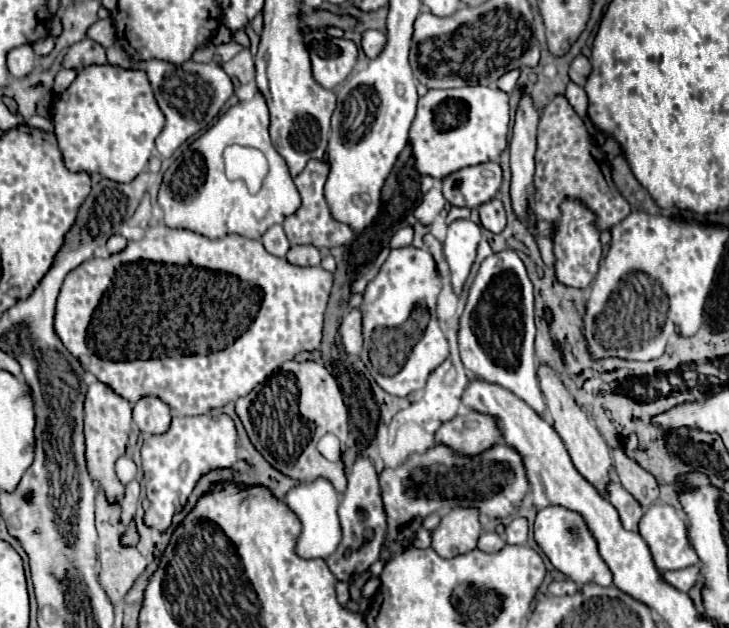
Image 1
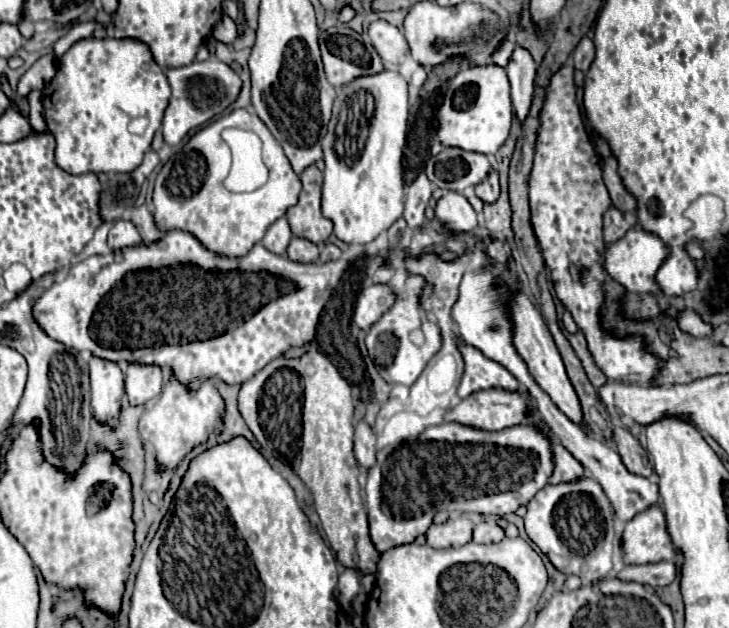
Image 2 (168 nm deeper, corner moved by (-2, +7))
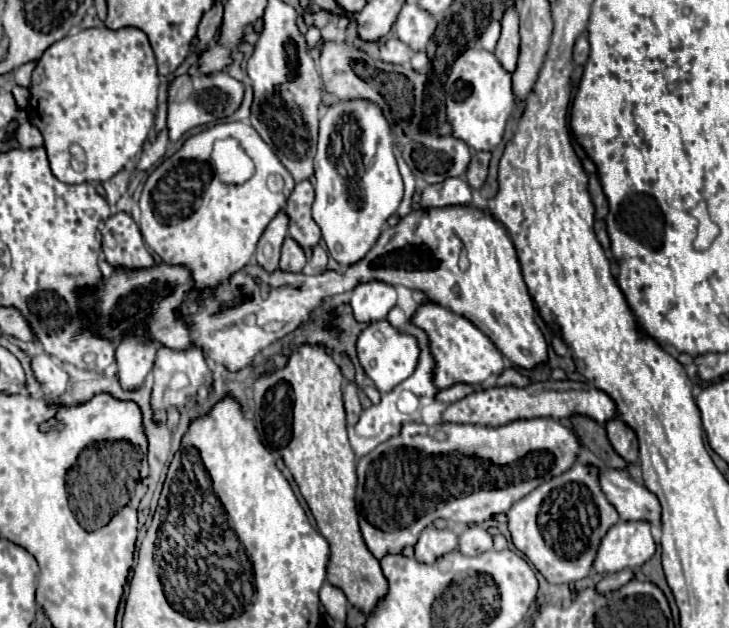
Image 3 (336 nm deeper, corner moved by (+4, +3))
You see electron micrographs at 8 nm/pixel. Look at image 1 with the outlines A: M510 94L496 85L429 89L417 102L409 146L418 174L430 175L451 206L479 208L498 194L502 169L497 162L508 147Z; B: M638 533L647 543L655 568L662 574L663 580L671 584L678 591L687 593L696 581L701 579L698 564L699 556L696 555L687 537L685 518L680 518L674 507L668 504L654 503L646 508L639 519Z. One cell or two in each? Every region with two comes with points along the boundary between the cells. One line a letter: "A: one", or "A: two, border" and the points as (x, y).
A: two, border (496, 161), (488, 160), (464, 166), (436, 181)
B: two, border (697, 566), (691, 565), (664, 570), (661, 573)

